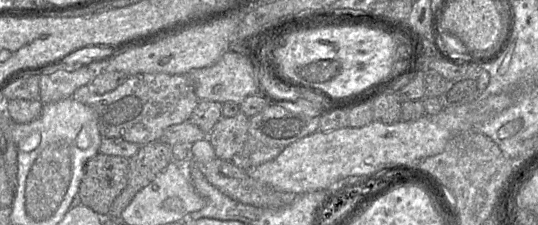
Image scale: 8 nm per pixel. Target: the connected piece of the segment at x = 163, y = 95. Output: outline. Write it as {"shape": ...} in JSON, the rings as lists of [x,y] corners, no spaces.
{"shape":[[[141,73],[128,78],[113,91],[97,94],[90,84],[79,87],[72,97],[91,107],[97,115],[102,137],[122,138],[138,145],[161,140],[164,130],[188,119],[199,99],[188,75]]]}

